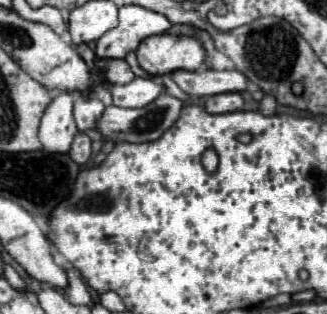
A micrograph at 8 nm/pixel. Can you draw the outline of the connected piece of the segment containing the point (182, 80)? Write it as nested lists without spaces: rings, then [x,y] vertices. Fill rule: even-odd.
[[[177,70],[171,74],[175,84],[189,96],[213,96],[225,92],[245,92],[249,80],[239,70]]]

